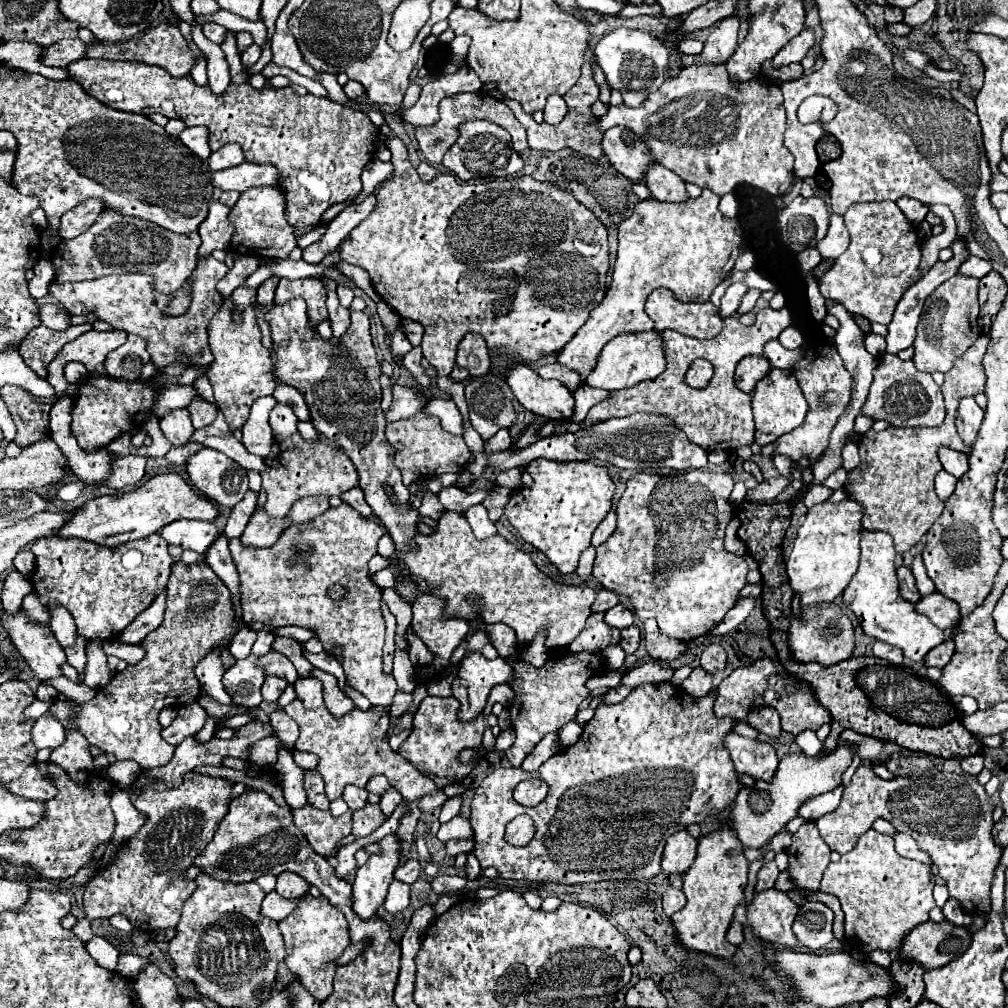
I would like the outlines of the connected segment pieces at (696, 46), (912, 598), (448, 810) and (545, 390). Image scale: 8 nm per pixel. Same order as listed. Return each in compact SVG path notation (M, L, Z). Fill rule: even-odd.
M683 39L678 47L680 53L686 53L686 55L698 55L702 51L702 41L696 41L696 39Z
M900 565L900 567L896 569L896 573L898 573L898 581L900 581L900 595L902 595L906 601L910 601L910 603L918 603L918 601L920 601L920 593L918 593L918 589L916 589L916 581L914 581L912 571L910 571L908 567Z
M456 795L456 797L448 797L448 799L444 801L444 805L442 805L442 809L440 809L438 821L440 821L440 823L450 821L454 815L458 815L460 807L462 807L462 797L460 797L460 795Z
M514 365L508 385L524 409L550 419L570 419L574 415L574 395L560 381L544 381L528 365Z

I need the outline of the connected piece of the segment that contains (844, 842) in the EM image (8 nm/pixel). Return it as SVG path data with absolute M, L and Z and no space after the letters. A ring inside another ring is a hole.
M860 765L844 789L836 811L822 815L816 825L828 847L844 855L856 845L856 839L870 829L876 817L888 819L896 831L912 835L918 847L930 855L948 885L950 897L956 897L968 915L988 915L992 911L990 885L1002 857L1002 847L996 845L990 835L994 825L992 809L994 805L984 787L976 777L966 773L942 771L932 775L920 767L918 777L898 775L884 781L870 765Z

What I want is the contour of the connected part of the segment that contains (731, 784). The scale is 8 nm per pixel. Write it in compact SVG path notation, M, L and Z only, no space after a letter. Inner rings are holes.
M646 683L646 685L640 685L636 687L624 701L616 703L616 705L598 705L594 717L584 725L584 731L578 739L576 745L568 747L566 751L558 751L556 755L552 755L548 761L544 761L544 765L534 771L534 773L526 773L518 767L500 767L496 771L492 771L482 783L480 787L476 789L476 795L472 799L472 815L470 815L470 821L472 821L472 829L474 829L474 855L476 859L480 861L482 867L494 867L498 869L500 877L504 879L528 879L528 881L538 881L538 883L562 883L562 885L576 885L576 883L588 883L590 879L592 881L614 881L614 877L632 877L632 879L650 879L654 877L658 871L660 871L660 859L662 859L662 849L666 845L666 839L682 829L686 829L688 825L692 823L700 823L704 821L708 815L718 815L724 807L728 807L736 793L740 791L740 785L738 785L738 773L734 771L732 767L732 761L730 761L730 755L728 751L724 751L722 747L722 739L728 731L732 731L732 725L734 725L734 719L716 719L712 715L712 705L714 705L714 693L706 695L706 697L692 697L688 695L682 687L672 687L670 683ZM524 779L542 779L548 783L548 795L542 803L538 803L536 807L524 807L520 803L514 801L512 793L514 793L514 787L524 781ZM518 815L528 815L532 817L534 821L534 827L536 827L536 833L532 837L532 841L524 847L514 847L510 845L506 839L504 839L504 829L506 825L518 817Z

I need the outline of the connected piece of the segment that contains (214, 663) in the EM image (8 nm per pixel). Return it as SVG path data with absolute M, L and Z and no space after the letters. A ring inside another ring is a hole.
M216 653L208 655L200 665L196 665L196 677L198 677L200 683L202 683L202 689L204 689L212 699L216 699L218 703L236 707L236 703L234 703L234 701L230 699L230 695L224 691L222 675L224 675L224 667L222 667L222 663L218 661L218 655L216 655Z

